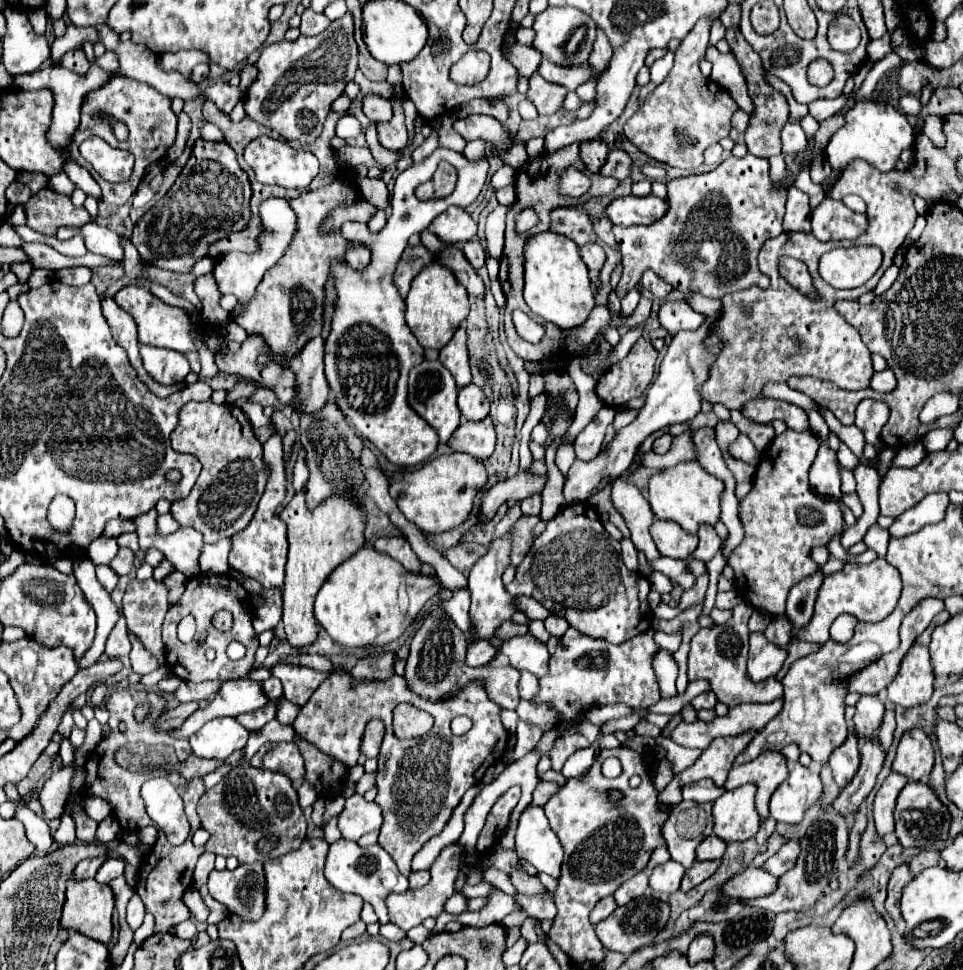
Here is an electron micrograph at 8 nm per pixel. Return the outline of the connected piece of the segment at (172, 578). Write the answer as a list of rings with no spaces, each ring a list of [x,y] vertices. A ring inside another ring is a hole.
[[[174,569],[170,575],[166,575],[166,577],[162,579],[162,583],[168,587],[168,599],[170,599],[172,603],[176,603],[178,597],[182,595],[182,589],[184,589],[186,577],[184,577],[180,571]]]

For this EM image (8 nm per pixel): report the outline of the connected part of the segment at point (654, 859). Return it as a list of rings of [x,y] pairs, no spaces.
[[[664,847],[664,849],[658,849],[658,851],[654,851],[652,853],[652,857],[650,857],[650,861],[648,861],[648,865],[646,865],[646,871],[650,873],[656,865],[660,865],[660,863],[666,863],[670,859],[670,853],[668,853],[668,849]]]

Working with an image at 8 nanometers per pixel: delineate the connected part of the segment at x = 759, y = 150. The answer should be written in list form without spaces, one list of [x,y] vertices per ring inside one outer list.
[[[726,29],[726,41],[730,43],[730,49],[736,55],[736,61],[742,65],[742,71],[744,71],[746,83],[748,83],[748,95],[750,95],[750,99],[754,103],[754,111],[750,113],[748,129],[744,131],[744,141],[748,145],[748,153],[752,153],[756,157],[780,155],[782,153],[780,133],[782,133],[782,127],[788,121],[788,103],[782,97],[782,93],[774,93],[774,89],[770,89],[770,85],[766,85],[760,57],[758,57],[758,53],[754,53],[750,49],[750,45],[746,45],[742,33],[738,29]]]

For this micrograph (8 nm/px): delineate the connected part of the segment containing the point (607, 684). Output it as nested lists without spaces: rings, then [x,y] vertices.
[[[570,627],[558,643],[556,653],[550,657],[550,669],[540,679],[540,693],[534,703],[548,701],[560,711],[562,721],[578,721],[580,713],[598,705],[624,703],[632,709],[646,709],[660,701],[660,687],[654,673],[654,655],[658,645],[652,639],[654,631],[648,629],[638,637],[626,641],[626,645],[610,645],[582,635]]]

